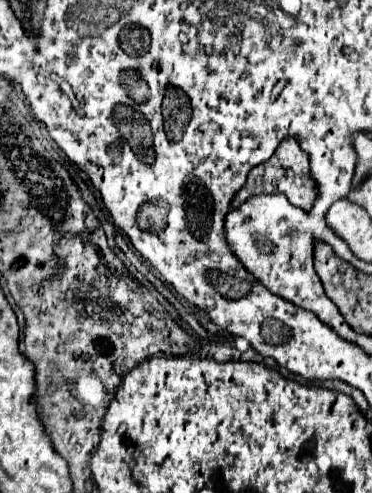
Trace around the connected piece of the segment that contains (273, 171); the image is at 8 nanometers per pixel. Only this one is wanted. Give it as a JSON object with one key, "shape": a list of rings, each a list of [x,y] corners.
{"shape":[[[284,138],[280,142],[280,146],[276,148],[276,152],[272,154],[270,160],[266,160],[260,166],[250,170],[246,184],[232,198],[232,208],[238,208],[250,196],[256,196],[256,194],[278,194],[278,192],[286,194],[290,204],[294,204],[294,206],[300,206],[304,210],[312,208],[312,202],[314,202],[314,182],[310,178],[308,154],[298,146],[298,142],[294,138]]]}

